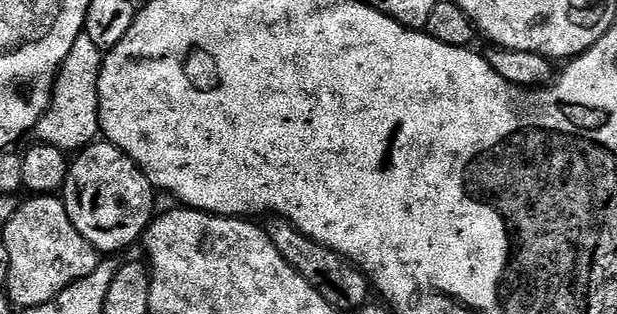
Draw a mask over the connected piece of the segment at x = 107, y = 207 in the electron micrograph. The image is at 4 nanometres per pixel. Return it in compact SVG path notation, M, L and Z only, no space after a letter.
M95 141L73 156L64 188L72 225L99 253L118 253L114 251L122 251L145 236L155 214L154 195L156 189L146 174L119 147L105 141Z

